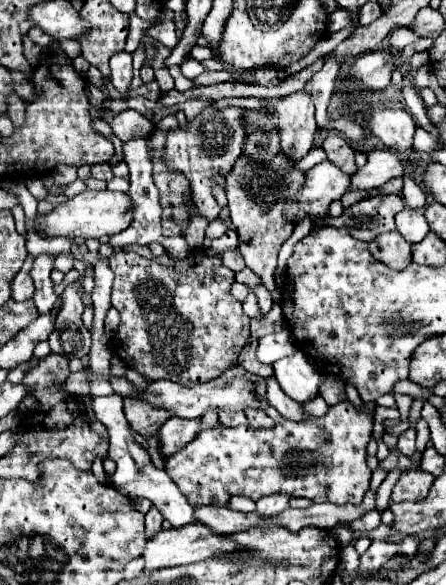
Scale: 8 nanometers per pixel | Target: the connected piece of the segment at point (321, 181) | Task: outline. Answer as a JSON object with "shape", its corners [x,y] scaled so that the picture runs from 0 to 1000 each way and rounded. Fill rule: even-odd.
{"shape":[[[740,274],[695,287],[686,294],[686,318],[668,332],[668,352],[659,352],[659,379],[686,366],[700,373],[731,369],[740,345],[762,342],[780,328],[785,308],[789,301]]]}

